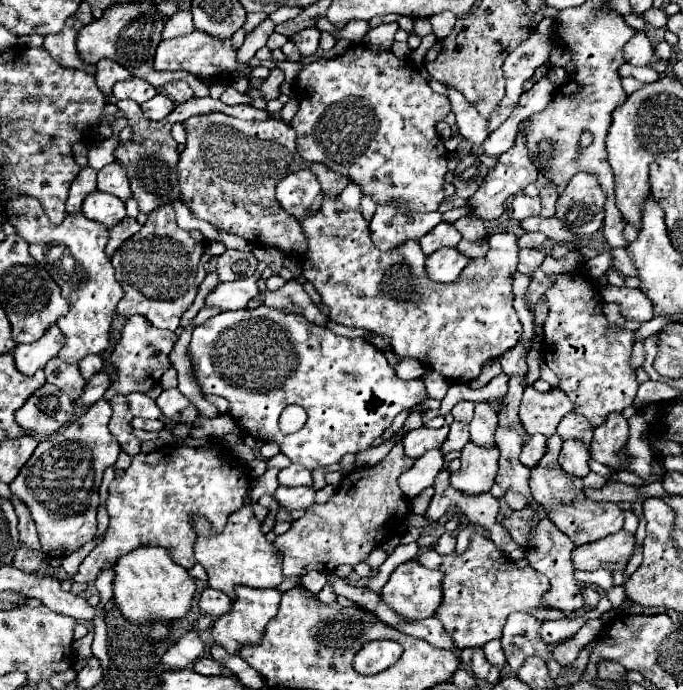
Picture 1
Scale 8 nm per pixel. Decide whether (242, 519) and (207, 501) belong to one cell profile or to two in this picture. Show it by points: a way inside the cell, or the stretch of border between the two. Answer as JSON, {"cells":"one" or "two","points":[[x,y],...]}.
{"cells":"two","points":[[222,531],[227,525],[231,514],[240,510],[240,507],[244,505]]}

